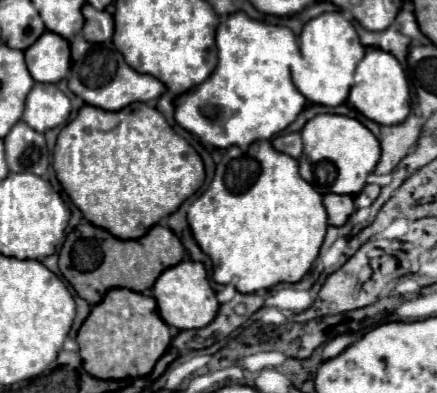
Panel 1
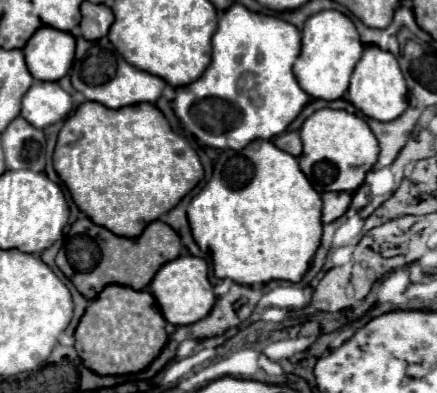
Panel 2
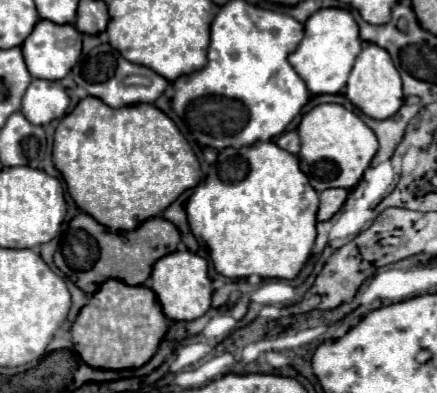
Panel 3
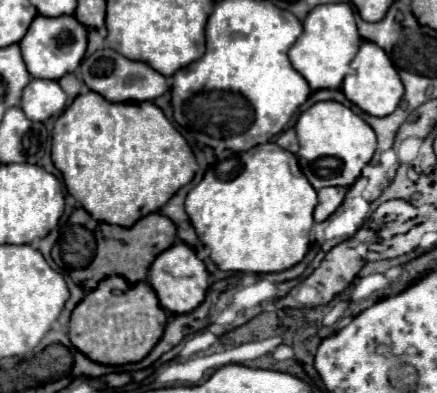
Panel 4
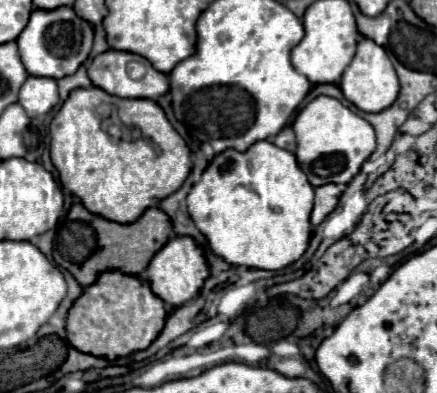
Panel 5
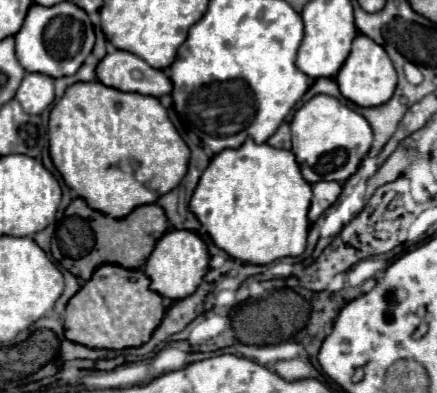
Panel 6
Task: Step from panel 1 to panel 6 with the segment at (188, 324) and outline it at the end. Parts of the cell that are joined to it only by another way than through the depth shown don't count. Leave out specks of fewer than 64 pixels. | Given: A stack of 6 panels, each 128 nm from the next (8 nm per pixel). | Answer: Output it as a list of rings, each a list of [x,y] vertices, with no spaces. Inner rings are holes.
[[[168,230],[152,250],[150,258],[144,264],[144,272],[150,278],[150,288],[160,296],[170,300],[180,300],[190,296],[202,282],[204,274],[208,272],[208,248],[204,240],[192,230]]]

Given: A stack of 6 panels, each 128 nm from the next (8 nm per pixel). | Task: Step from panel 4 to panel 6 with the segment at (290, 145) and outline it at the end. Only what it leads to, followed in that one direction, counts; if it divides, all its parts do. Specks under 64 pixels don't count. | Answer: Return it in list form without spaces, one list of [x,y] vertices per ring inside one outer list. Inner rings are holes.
[[[284,122],[280,124],[280,128],[268,138],[268,144],[274,148],[284,148],[290,150],[290,126]]]

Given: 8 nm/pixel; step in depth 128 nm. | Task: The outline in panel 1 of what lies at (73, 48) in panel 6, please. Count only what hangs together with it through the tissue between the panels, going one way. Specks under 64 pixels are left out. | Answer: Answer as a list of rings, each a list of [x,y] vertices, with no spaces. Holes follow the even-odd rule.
[[[46,30],[24,54],[36,82],[60,82],[70,70],[70,44],[54,32]]]

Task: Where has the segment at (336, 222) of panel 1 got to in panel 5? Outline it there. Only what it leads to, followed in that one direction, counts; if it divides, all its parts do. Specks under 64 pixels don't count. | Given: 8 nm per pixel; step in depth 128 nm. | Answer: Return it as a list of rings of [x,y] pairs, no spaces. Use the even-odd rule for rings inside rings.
[[[324,184],[316,188],[316,200],[314,200],[314,210],[312,210],[312,224],[320,224],[338,204],[338,198],[342,194],[344,186],[340,184]]]

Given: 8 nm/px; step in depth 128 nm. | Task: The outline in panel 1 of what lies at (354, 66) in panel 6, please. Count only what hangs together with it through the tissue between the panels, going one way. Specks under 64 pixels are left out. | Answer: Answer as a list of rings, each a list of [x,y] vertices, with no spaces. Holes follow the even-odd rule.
[[[366,48],[366,56],[356,68],[354,86],[350,90],[348,102],[368,120],[374,120],[384,126],[400,124],[410,112],[410,90],[398,60],[390,52],[384,52],[380,48]]]

